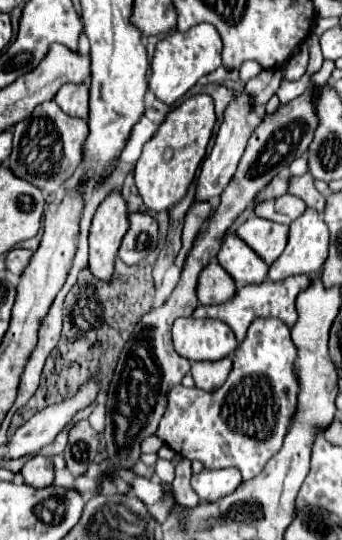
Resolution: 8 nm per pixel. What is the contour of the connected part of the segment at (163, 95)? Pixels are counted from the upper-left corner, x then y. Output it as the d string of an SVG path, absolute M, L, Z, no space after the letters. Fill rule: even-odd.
M202 23L192 27L186 33L170 33L156 45L152 59L152 77L150 91L166 105L174 105L186 91L190 91L196 81L222 65L222 41L214 25Z

